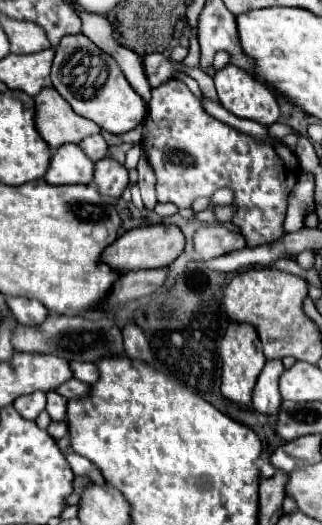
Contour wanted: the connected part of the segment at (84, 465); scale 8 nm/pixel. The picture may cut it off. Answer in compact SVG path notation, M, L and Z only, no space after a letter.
M73 452L68 454L66 458L75 475L88 475L95 484L99 486L103 486L105 484L105 479L98 468L91 461L86 459L86 457Z

